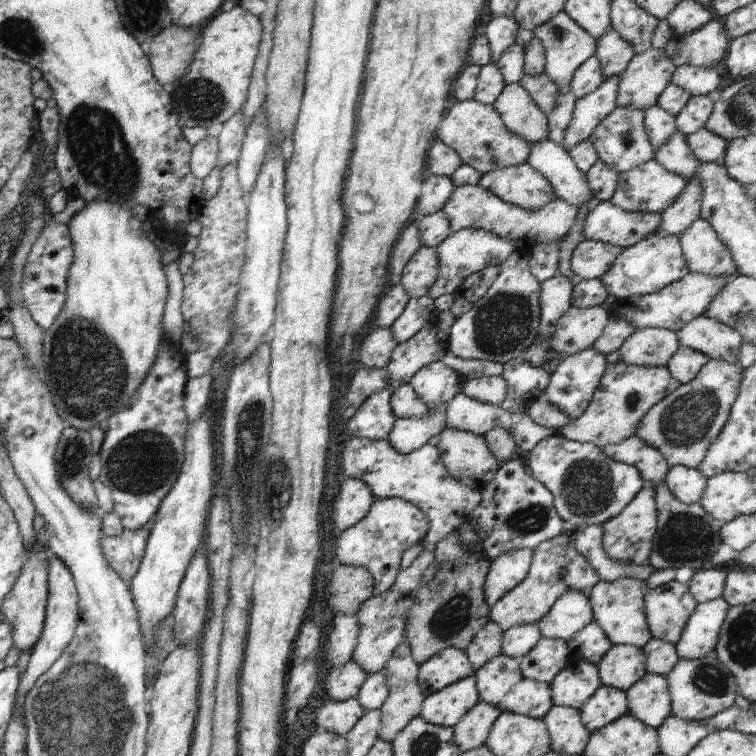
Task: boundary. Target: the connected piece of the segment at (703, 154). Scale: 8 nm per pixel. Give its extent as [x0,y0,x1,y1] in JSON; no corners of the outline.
[686,128,729,163]

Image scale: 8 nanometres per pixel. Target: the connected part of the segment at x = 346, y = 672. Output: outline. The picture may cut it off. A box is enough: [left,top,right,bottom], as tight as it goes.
[325,661,368,702]

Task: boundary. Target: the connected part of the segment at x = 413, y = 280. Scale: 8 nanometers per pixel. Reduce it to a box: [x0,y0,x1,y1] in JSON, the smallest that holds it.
[399,246,438,298]

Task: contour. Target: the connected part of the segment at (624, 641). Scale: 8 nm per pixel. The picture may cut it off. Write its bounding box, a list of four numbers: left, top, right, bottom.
[588,578,653,648]

